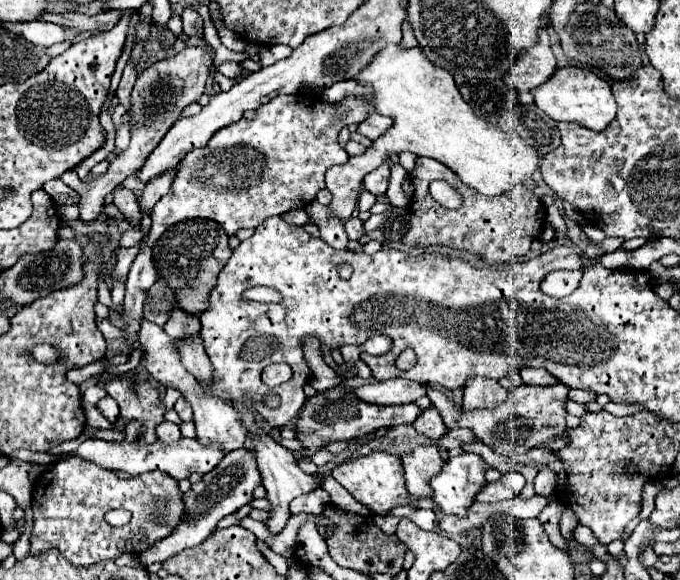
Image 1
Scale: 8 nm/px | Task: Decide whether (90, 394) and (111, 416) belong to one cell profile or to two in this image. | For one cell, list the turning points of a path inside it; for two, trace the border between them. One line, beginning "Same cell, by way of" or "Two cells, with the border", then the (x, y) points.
Two cells, with the border (96, 405), (101, 399), (103, 399), (103, 397), (106, 397), (108, 394)

